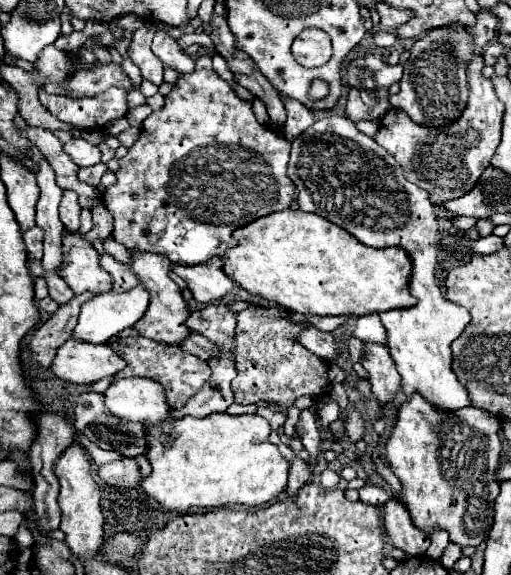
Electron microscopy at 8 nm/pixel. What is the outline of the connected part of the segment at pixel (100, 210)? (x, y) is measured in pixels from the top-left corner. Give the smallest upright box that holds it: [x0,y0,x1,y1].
[86,200,114,242]

